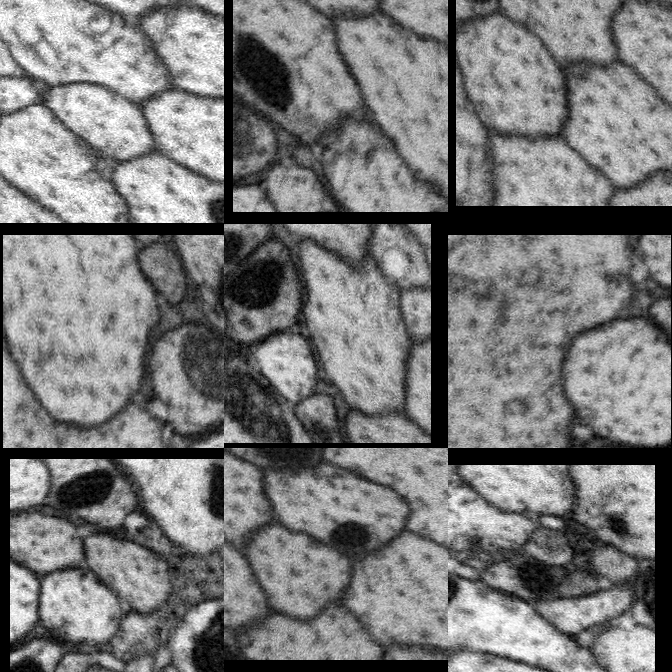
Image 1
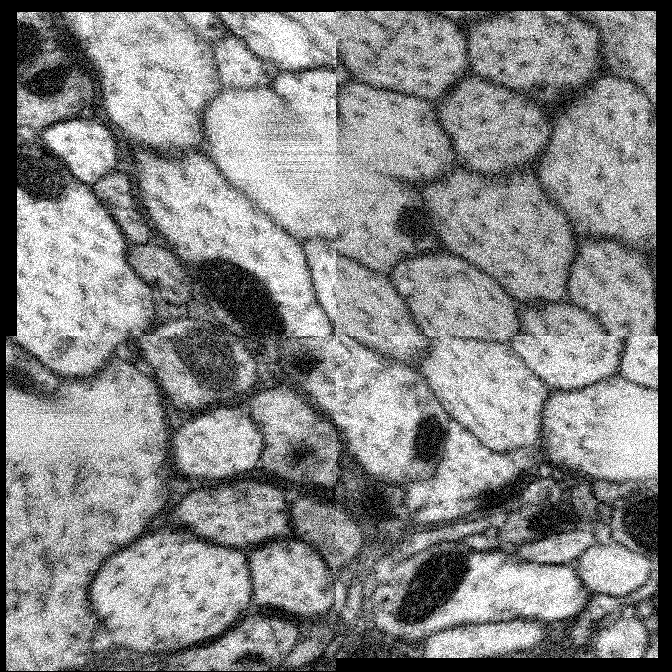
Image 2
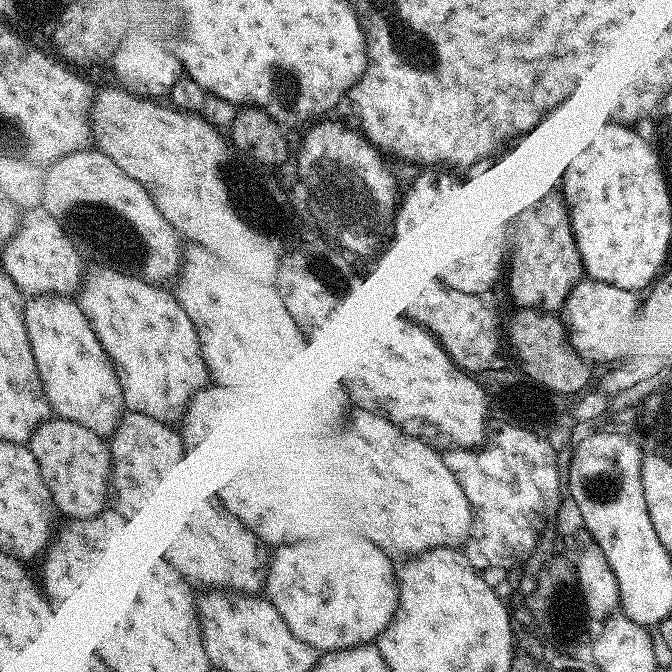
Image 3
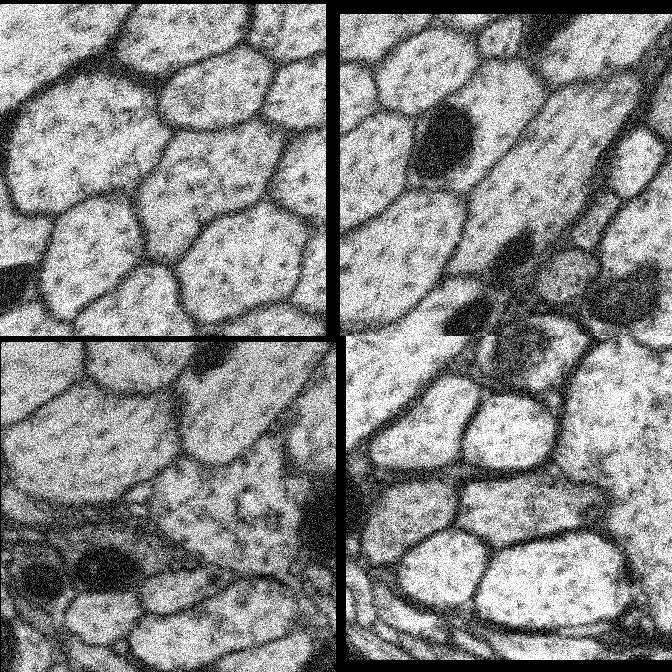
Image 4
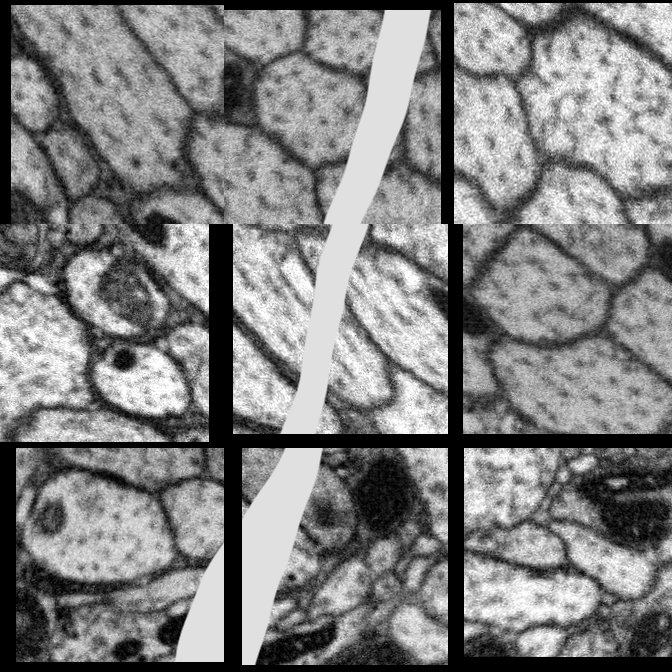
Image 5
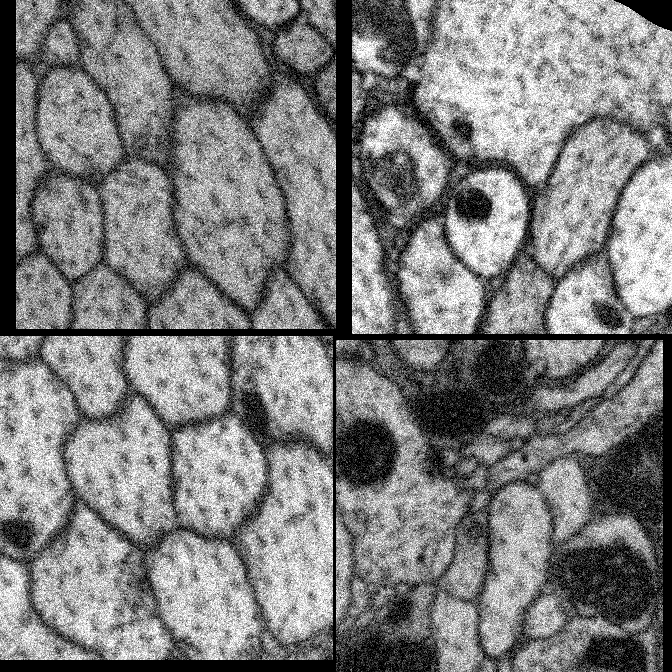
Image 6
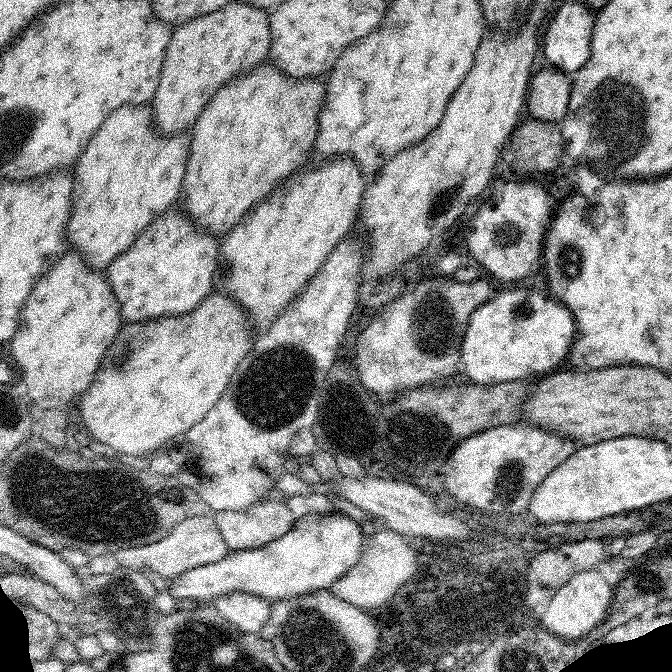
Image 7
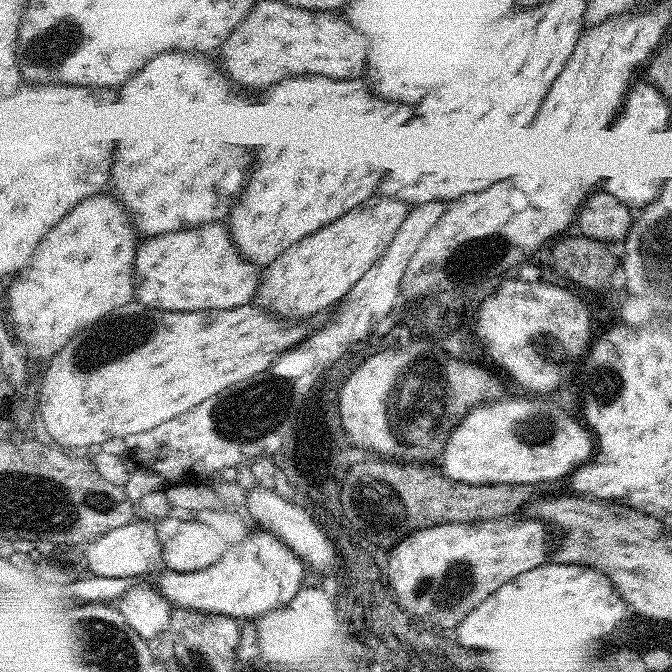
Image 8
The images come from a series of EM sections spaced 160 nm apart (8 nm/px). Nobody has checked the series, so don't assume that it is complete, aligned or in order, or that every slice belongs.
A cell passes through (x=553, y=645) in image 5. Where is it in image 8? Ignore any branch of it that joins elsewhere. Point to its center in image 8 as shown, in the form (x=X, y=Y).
(x=146, y=610)

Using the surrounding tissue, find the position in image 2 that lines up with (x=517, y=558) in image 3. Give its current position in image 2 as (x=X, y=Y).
(x=520, y=474)

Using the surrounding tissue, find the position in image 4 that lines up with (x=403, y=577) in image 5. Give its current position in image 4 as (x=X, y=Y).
(x=313, y=588)

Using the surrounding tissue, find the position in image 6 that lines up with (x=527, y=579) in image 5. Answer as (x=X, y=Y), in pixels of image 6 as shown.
(x=504, y=586)

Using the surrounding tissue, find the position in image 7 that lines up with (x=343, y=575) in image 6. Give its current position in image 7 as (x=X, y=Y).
(x=166, y=440)

